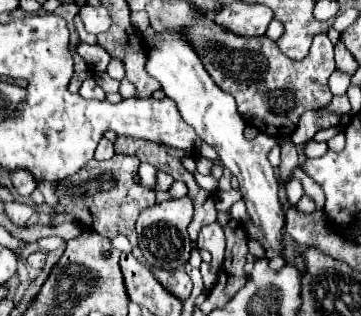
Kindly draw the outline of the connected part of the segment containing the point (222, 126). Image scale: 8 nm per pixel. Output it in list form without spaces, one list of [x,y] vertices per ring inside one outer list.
[[[176,32],[156,34],[148,50],[146,68],[150,76],[162,84],[166,96],[178,104],[184,122],[190,124],[196,130],[196,134],[218,152],[222,164],[238,178],[242,198],[246,202],[246,210],[250,216],[250,224],[246,232],[250,238],[256,238],[264,244],[266,256],[270,258],[270,266],[282,268],[286,262],[284,256],[280,254],[284,210],[278,200],[278,178],[274,174],[272,164],[268,162],[268,152],[278,144],[278,140],[262,132],[254,140],[244,138],[246,122],[238,114],[234,98],[214,84],[214,80],[206,74],[200,58],[194,54],[192,46],[184,42],[182,34]]]

